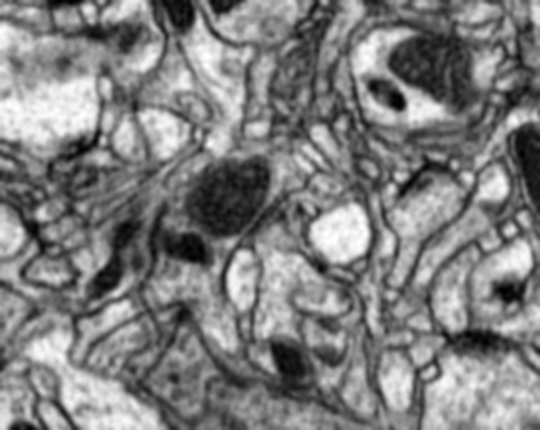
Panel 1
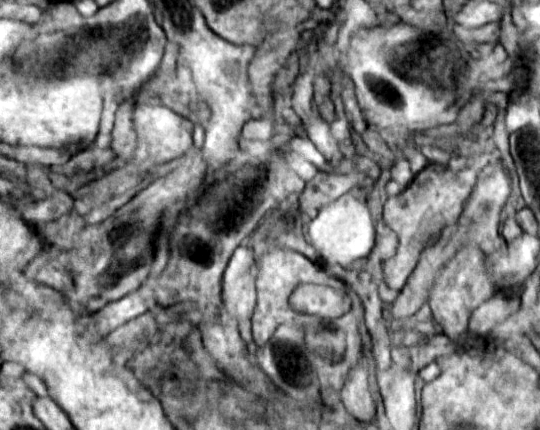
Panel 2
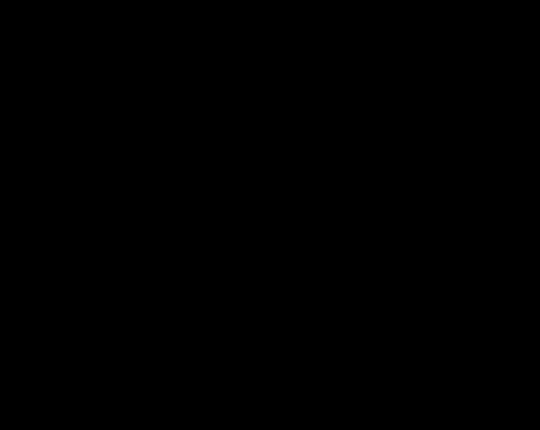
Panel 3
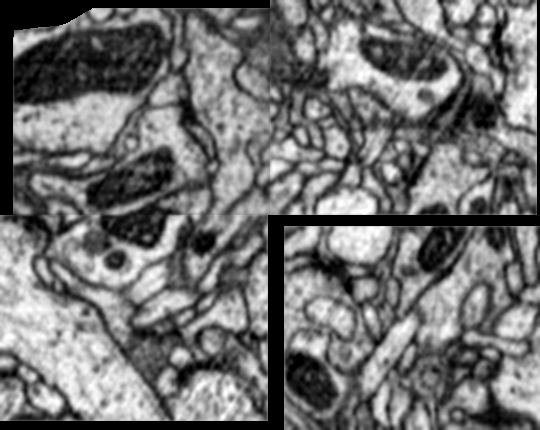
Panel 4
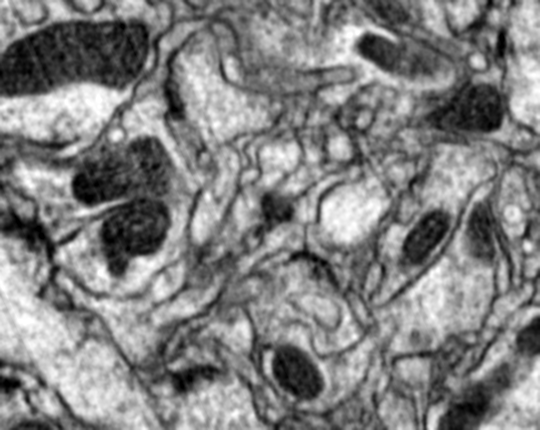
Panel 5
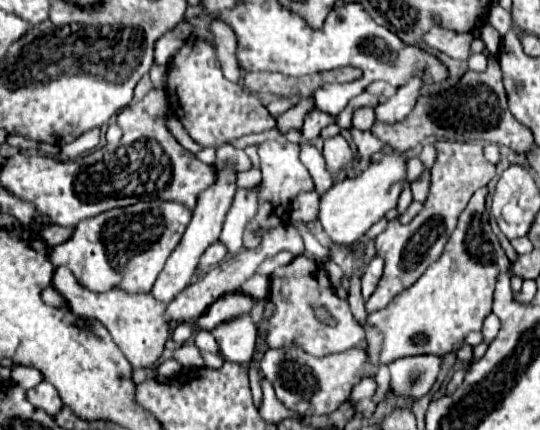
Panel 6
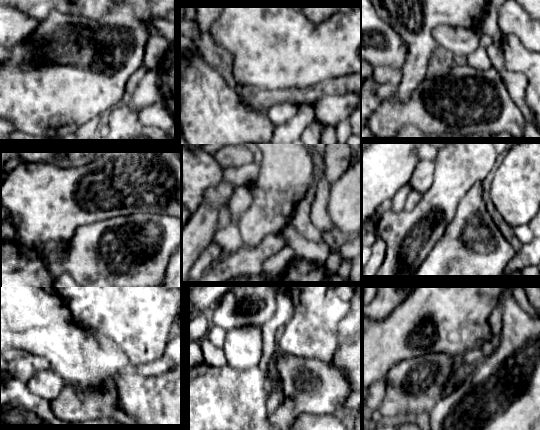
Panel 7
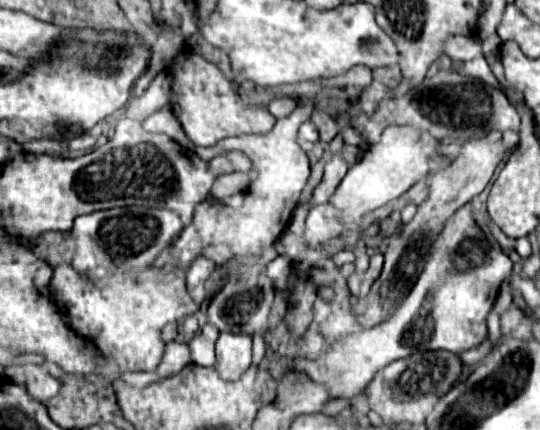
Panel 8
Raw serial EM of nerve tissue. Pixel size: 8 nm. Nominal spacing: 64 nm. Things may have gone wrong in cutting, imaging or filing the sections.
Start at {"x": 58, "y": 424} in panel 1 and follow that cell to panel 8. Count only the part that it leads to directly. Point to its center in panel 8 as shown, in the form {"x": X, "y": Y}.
{"x": 42, "y": 386}

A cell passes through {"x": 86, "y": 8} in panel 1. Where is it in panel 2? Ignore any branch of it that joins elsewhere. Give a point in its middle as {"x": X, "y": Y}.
{"x": 85, "y": 6}

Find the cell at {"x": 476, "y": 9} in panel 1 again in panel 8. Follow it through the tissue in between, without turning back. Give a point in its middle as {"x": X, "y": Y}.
{"x": 515, "y": 27}

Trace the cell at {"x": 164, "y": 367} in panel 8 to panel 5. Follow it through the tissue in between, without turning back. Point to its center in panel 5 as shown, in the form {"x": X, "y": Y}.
{"x": 201, "y": 356}

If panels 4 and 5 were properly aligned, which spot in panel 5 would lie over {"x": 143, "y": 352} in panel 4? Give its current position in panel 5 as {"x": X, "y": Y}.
{"x": 146, "y": 361}

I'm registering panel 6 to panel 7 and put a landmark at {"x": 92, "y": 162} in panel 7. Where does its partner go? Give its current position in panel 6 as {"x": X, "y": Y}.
{"x": 91, "y": 153}

